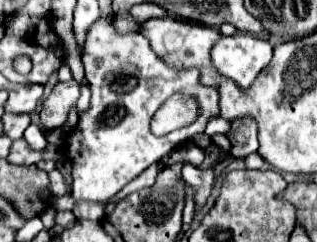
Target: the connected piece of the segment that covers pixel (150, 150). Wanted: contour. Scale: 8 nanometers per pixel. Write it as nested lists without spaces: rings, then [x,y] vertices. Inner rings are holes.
[[[99,18],[91,24],[81,54],[91,86],[91,108],[83,114],[81,124],[77,124],[75,136],[69,138],[65,152],[65,158],[73,162],[75,208],[71,212],[77,220],[101,220],[105,216],[107,200],[111,200],[127,182],[171,154],[177,144],[193,140],[195,134],[203,134],[207,122],[221,116],[219,90],[203,88],[199,84],[197,68],[173,68],[163,62],[143,34],[119,34],[115,18]],[[177,90],[199,96],[199,124],[173,130],[165,136],[153,136],[149,128],[153,114]]]

